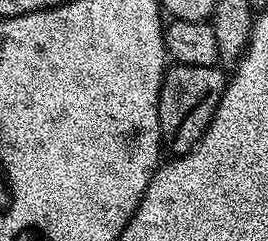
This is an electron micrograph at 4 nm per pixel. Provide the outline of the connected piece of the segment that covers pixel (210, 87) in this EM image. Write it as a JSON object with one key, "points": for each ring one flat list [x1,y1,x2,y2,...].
{"points":[[182,63,170,66,166,70,159,93,159,129,164,150,170,156,187,155,203,137,225,92,227,75,221,70,220,66,208,67]]}

